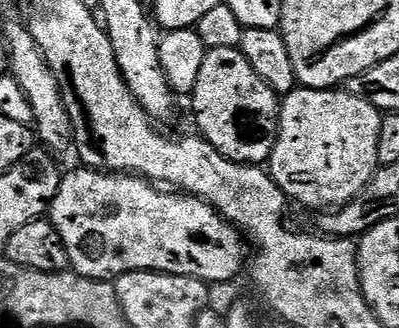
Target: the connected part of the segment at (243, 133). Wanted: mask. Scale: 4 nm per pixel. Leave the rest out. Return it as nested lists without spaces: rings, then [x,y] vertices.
[[[210,48],[199,70],[199,82],[191,97],[197,115],[196,131],[219,154],[237,164],[261,166],[268,161],[277,141],[279,97],[251,70],[240,48]]]

